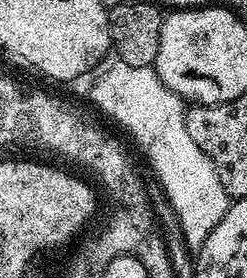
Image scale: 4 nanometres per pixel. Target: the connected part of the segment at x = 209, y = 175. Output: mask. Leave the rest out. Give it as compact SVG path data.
M113 62L113 67L105 75L96 79L92 87L92 103L101 116L109 115L116 123L121 123L132 134L132 139L144 150L150 166L156 170L156 179L180 222L180 231L192 249L198 249L210 237L214 225L222 221L228 211L230 196L218 181L218 173L194 145L190 133L186 133L184 113L185 100L177 95L156 76L152 67L135 67Z

